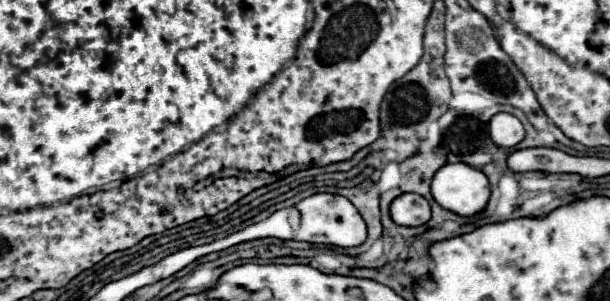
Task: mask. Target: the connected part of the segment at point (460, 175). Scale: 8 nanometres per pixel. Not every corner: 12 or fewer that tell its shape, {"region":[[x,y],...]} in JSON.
{"region":[[463,162],[431,182],[439,206],[475,216],[489,202],[489,180]]}

